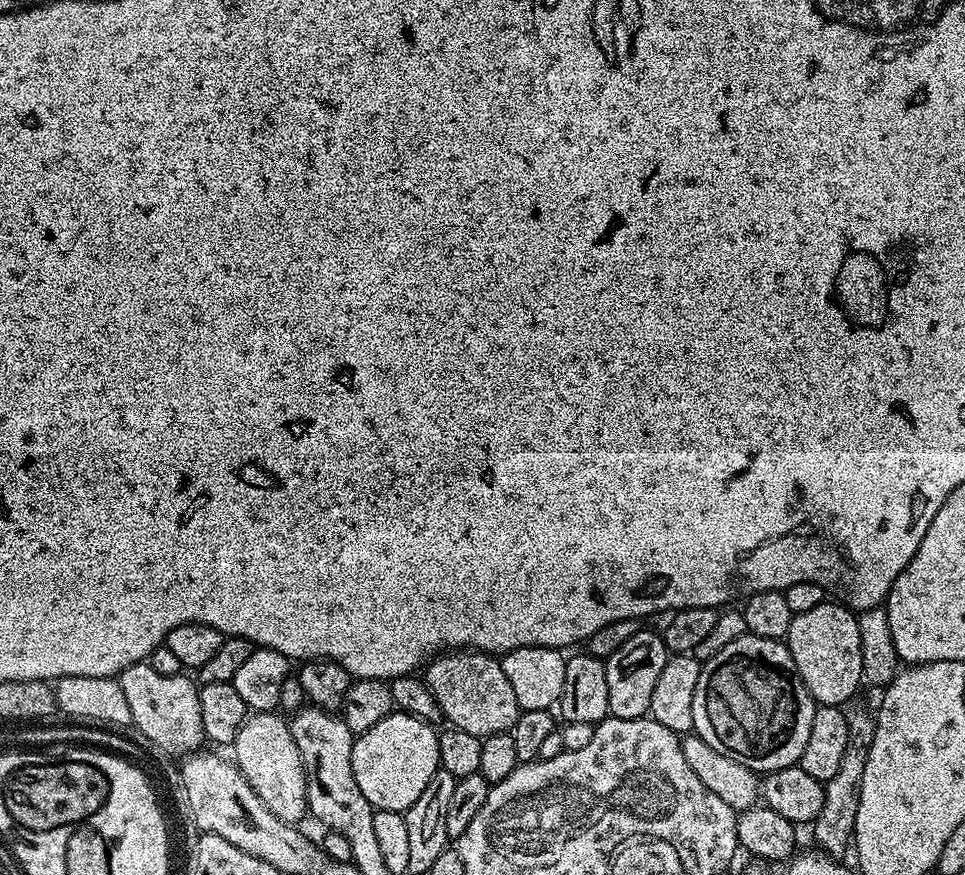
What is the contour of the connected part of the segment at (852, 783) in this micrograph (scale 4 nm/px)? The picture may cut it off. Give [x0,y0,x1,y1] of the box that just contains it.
[810,702,876,858]

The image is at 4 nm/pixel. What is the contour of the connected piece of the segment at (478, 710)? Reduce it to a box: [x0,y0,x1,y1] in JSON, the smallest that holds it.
[422,650,522,738]

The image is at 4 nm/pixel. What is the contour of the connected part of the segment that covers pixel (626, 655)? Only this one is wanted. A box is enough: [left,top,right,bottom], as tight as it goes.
[604,630,669,720]

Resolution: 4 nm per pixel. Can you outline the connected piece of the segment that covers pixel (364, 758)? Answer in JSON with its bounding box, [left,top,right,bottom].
[352,710,440,812]

